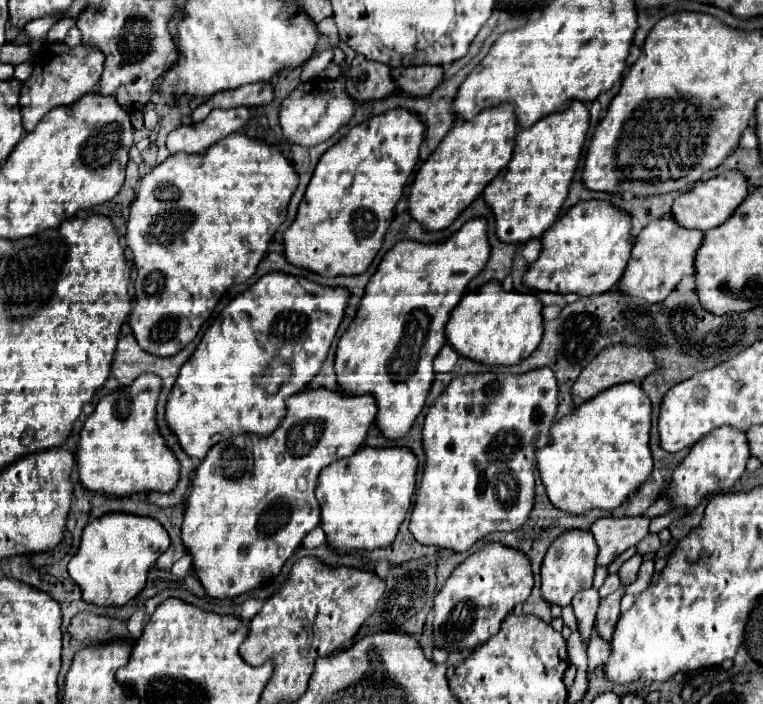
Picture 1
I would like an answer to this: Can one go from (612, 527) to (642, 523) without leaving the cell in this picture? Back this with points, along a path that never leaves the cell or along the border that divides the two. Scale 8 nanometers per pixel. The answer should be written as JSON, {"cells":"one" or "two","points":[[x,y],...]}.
{"cells":"one","points":[[615,526]]}

